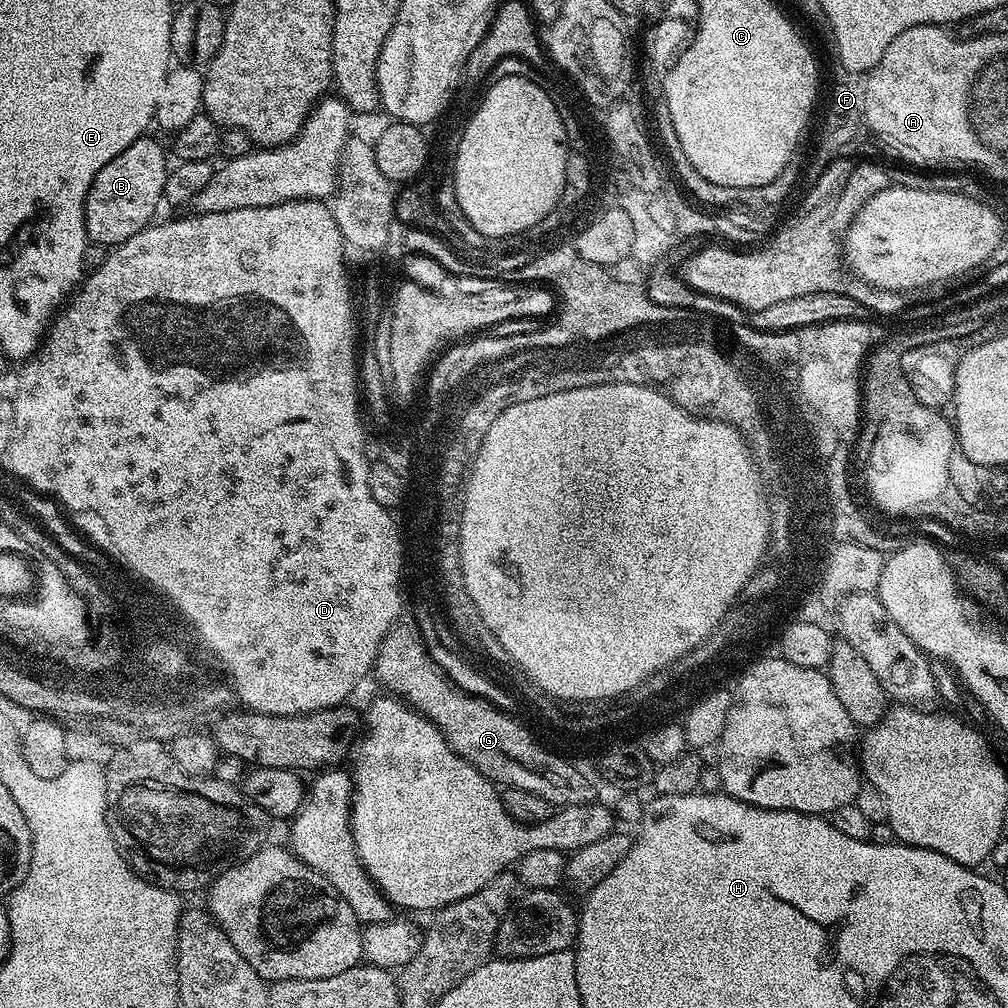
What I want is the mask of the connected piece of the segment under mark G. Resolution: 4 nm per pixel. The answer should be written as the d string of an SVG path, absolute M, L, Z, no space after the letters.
M397 626L380 643L374 680L376 676L377 682L384 687L381 689L399 696L414 711L432 720L448 740L448 745L493 783L507 780L570 806L586 804L593 799L592 781L579 767L569 767L568 759L563 756L535 750L525 725L511 720L507 711L500 711L490 703L482 704L480 697L464 692L431 660L424 641L413 636L403 626Z

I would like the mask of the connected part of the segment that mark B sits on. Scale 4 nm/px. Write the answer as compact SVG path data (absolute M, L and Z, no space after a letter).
M145 134L134 142L130 142L130 146L126 146L126 150L122 150L122 154L110 158L110 162L106 162L106 166L102 166L102 170L98 170L98 174L86 194L86 206L84 207L86 234L93 245L121 244L134 238L134 234L138 234L153 223L152 215L155 214L156 207L164 200L164 187L170 171L170 163L168 164L168 156L164 153L163 146L158 141L151 140L150 137L151 135Z

